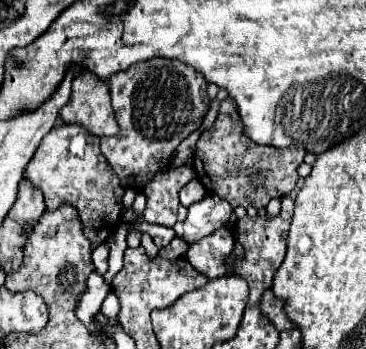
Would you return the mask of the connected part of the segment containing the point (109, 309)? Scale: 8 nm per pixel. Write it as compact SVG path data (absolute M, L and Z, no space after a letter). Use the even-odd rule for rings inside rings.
M110 292L110 294L106 296L100 312L106 316L106 320L108 320L112 326L120 326L120 322L118 322L118 298L116 298L116 294Z

